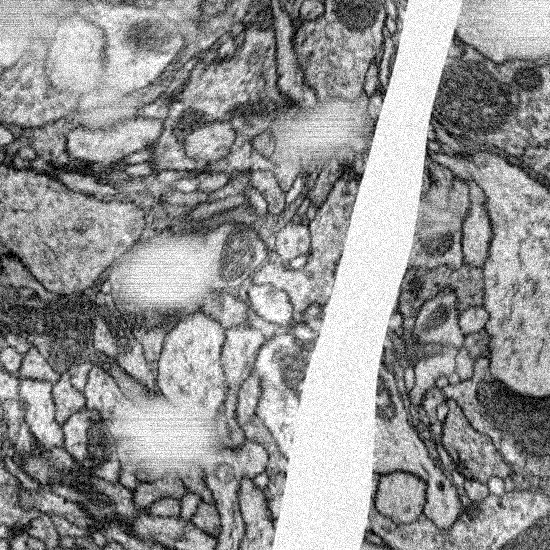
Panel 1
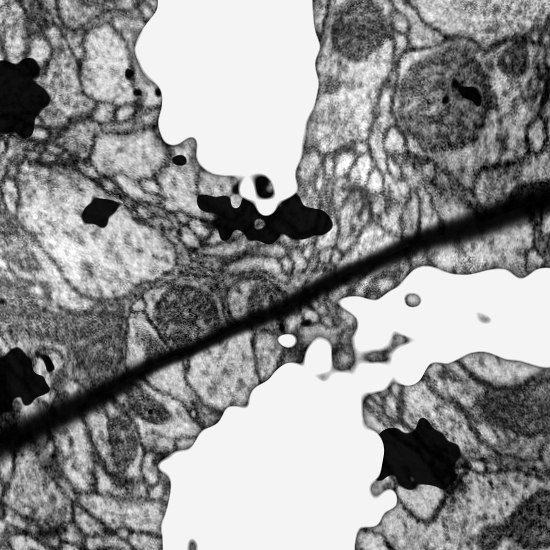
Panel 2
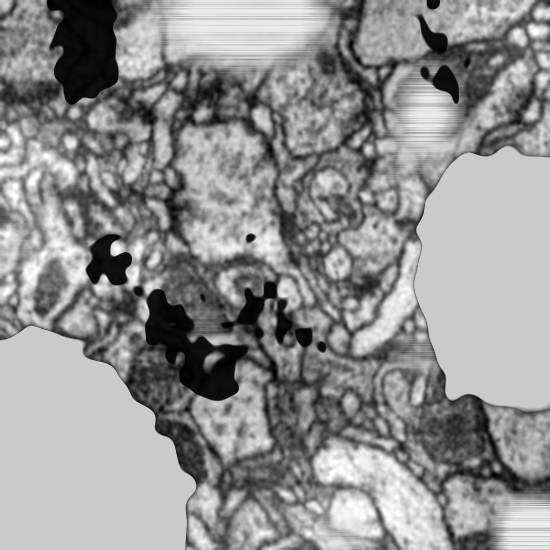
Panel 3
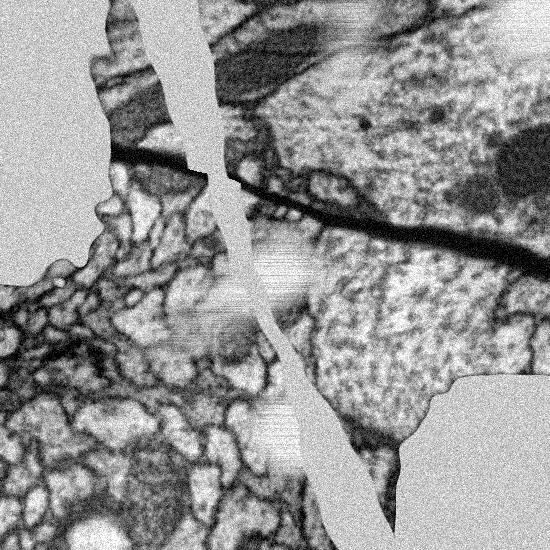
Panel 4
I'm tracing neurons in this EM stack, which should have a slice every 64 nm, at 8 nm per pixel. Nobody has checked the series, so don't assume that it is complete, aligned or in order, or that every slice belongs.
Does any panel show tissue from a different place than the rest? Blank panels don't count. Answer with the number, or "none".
4

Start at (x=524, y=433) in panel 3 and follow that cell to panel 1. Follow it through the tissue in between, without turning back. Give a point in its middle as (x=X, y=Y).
(x=542, y=267)

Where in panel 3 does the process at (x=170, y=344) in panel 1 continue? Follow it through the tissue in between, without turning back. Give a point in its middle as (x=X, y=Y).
(x=230, y=411)

